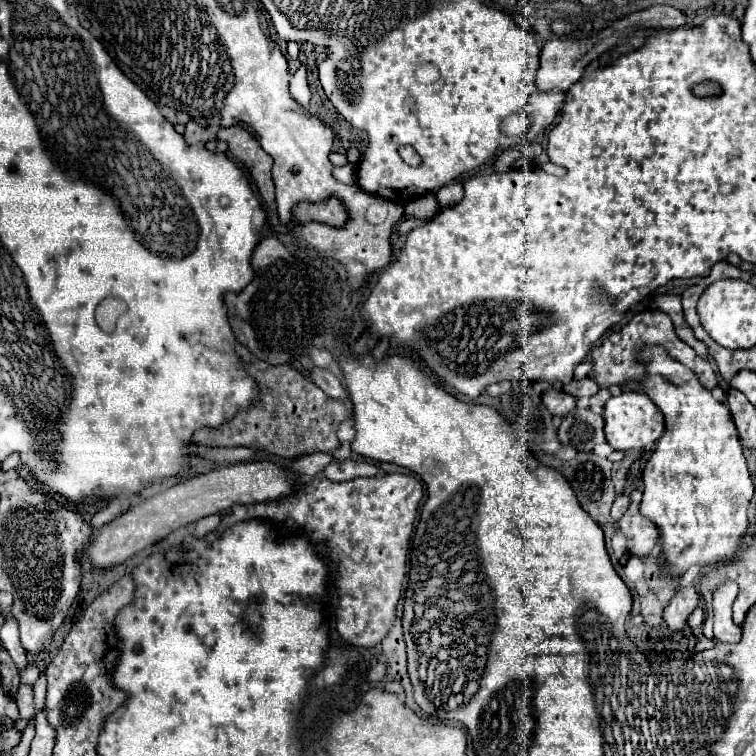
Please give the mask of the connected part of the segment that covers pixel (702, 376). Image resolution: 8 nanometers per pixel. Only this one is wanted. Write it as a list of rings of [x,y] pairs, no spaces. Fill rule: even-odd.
[[[710,369],[710,371],[706,371],[706,373],[696,373],[694,371],[694,375],[698,377],[698,381],[704,385],[704,389],[708,389],[708,391],[712,391],[716,385],[718,385],[718,379],[716,379],[716,373]]]

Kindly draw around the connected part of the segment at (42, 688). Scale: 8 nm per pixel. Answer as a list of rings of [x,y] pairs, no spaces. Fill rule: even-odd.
[[[40,675],[38,683],[34,685],[34,717],[32,717],[32,723],[38,715],[38,711],[44,707],[44,699],[46,699],[46,677]]]

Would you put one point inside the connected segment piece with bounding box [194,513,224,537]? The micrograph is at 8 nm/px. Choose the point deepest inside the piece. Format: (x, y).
(206, 524)

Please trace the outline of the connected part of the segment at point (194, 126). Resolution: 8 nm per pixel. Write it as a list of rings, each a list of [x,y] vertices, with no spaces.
[[[190,121],[190,123],[186,125],[184,137],[186,137],[188,143],[200,143],[200,141],[206,143],[206,141],[214,141],[214,139],[216,139],[216,133],[214,133],[210,127],[202,127],[202,125],[198,125],[196,121]]]

